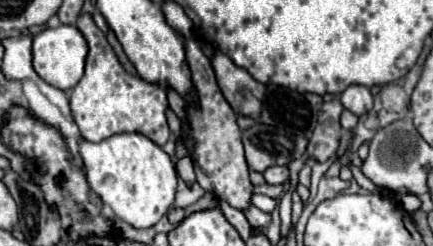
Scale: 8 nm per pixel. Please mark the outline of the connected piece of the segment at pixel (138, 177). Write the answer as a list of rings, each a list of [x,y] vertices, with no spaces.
[[[115,134],[101,142],[81,142],[81,158],[91,190],[133,228],[157,224],[173,206],[177,172],[169,154],[143,134]]]

